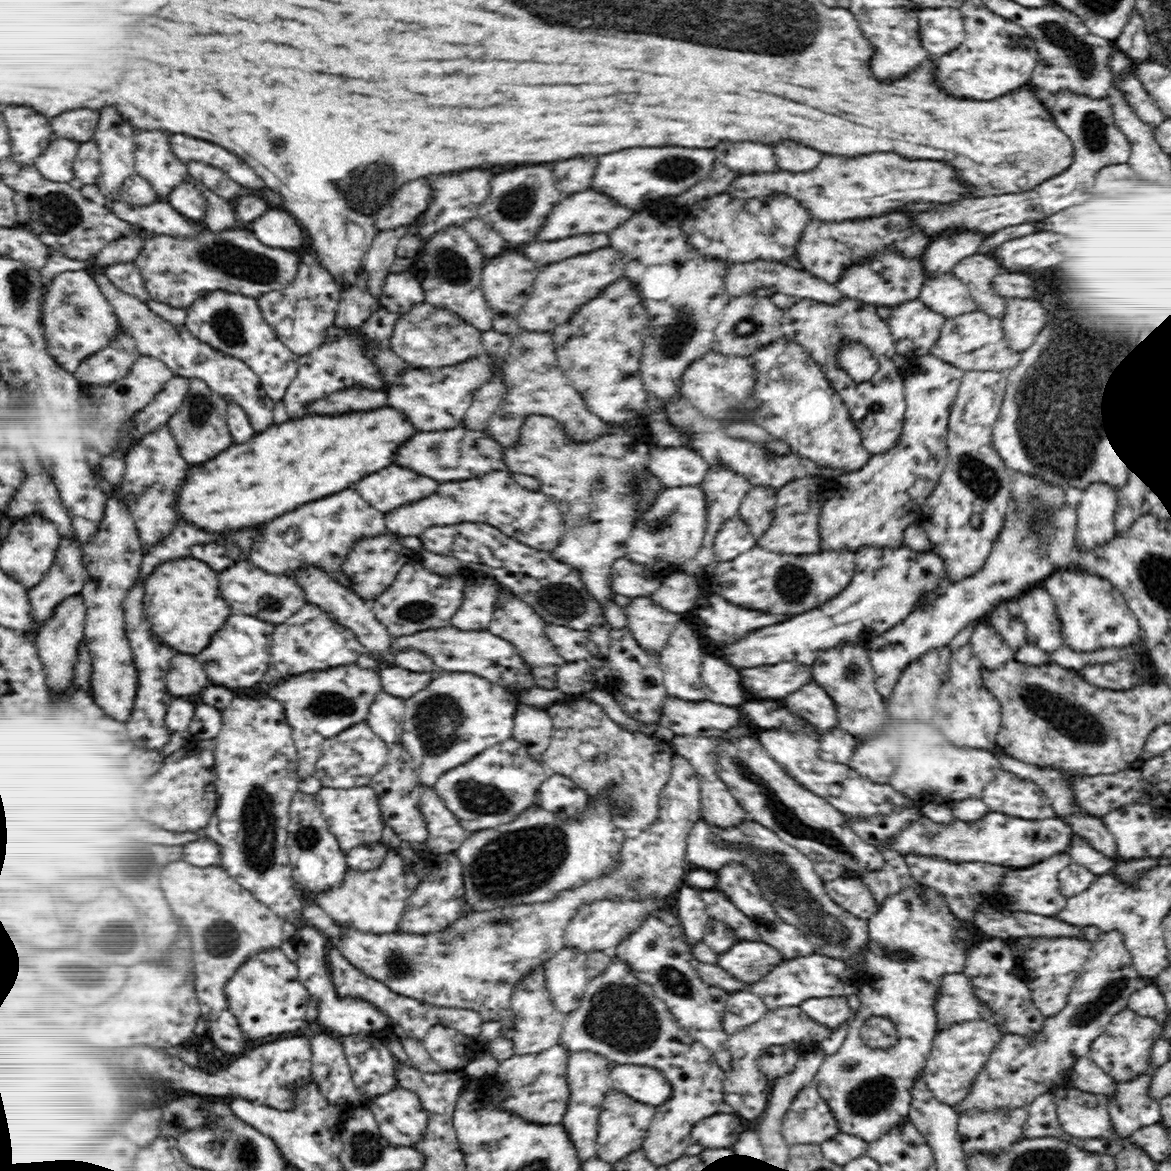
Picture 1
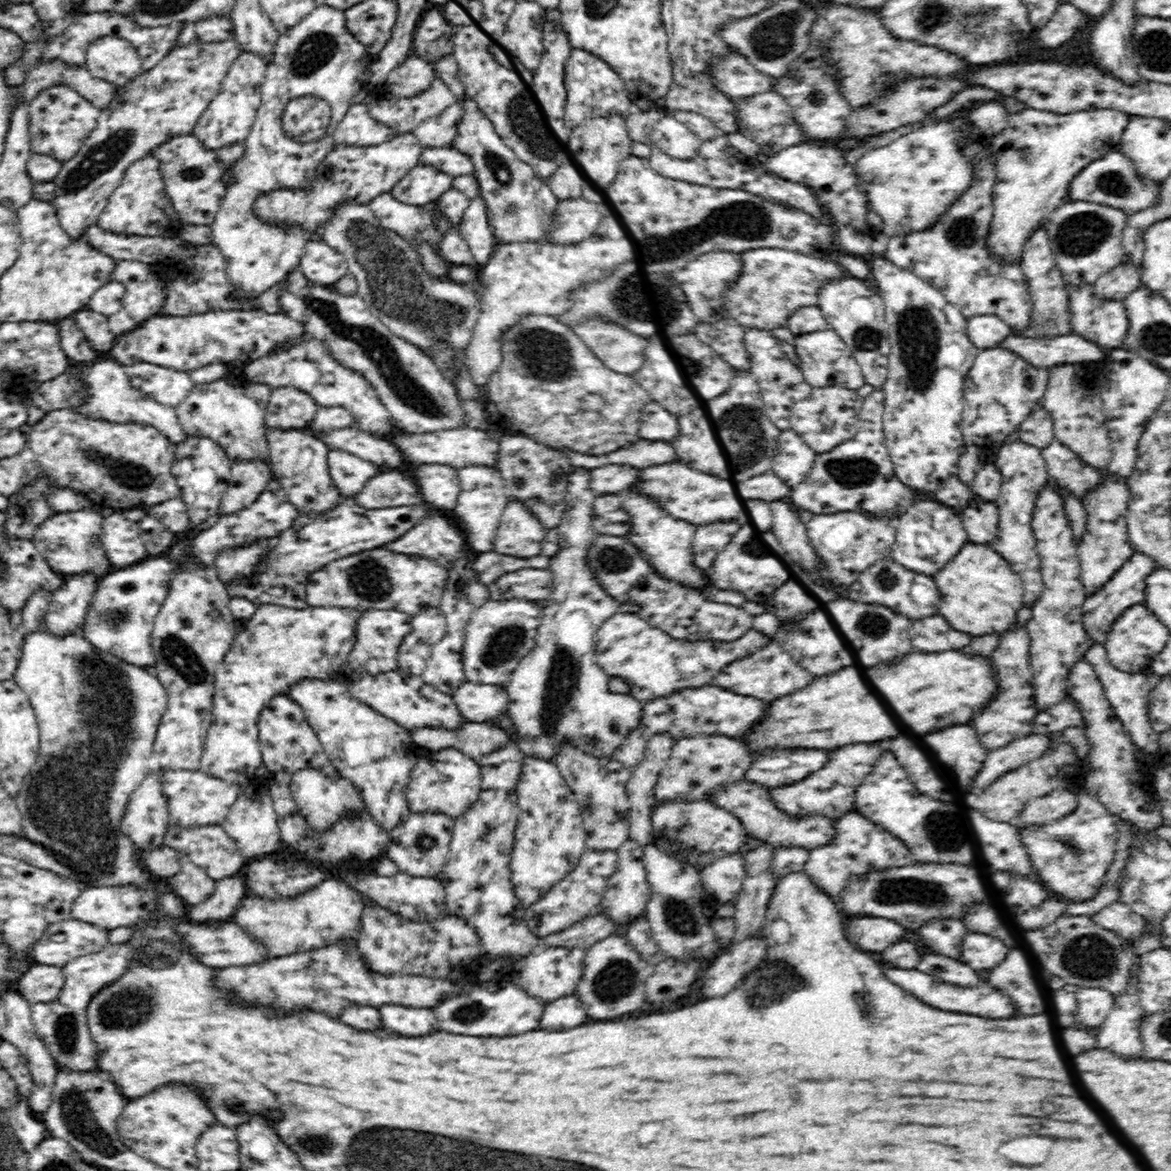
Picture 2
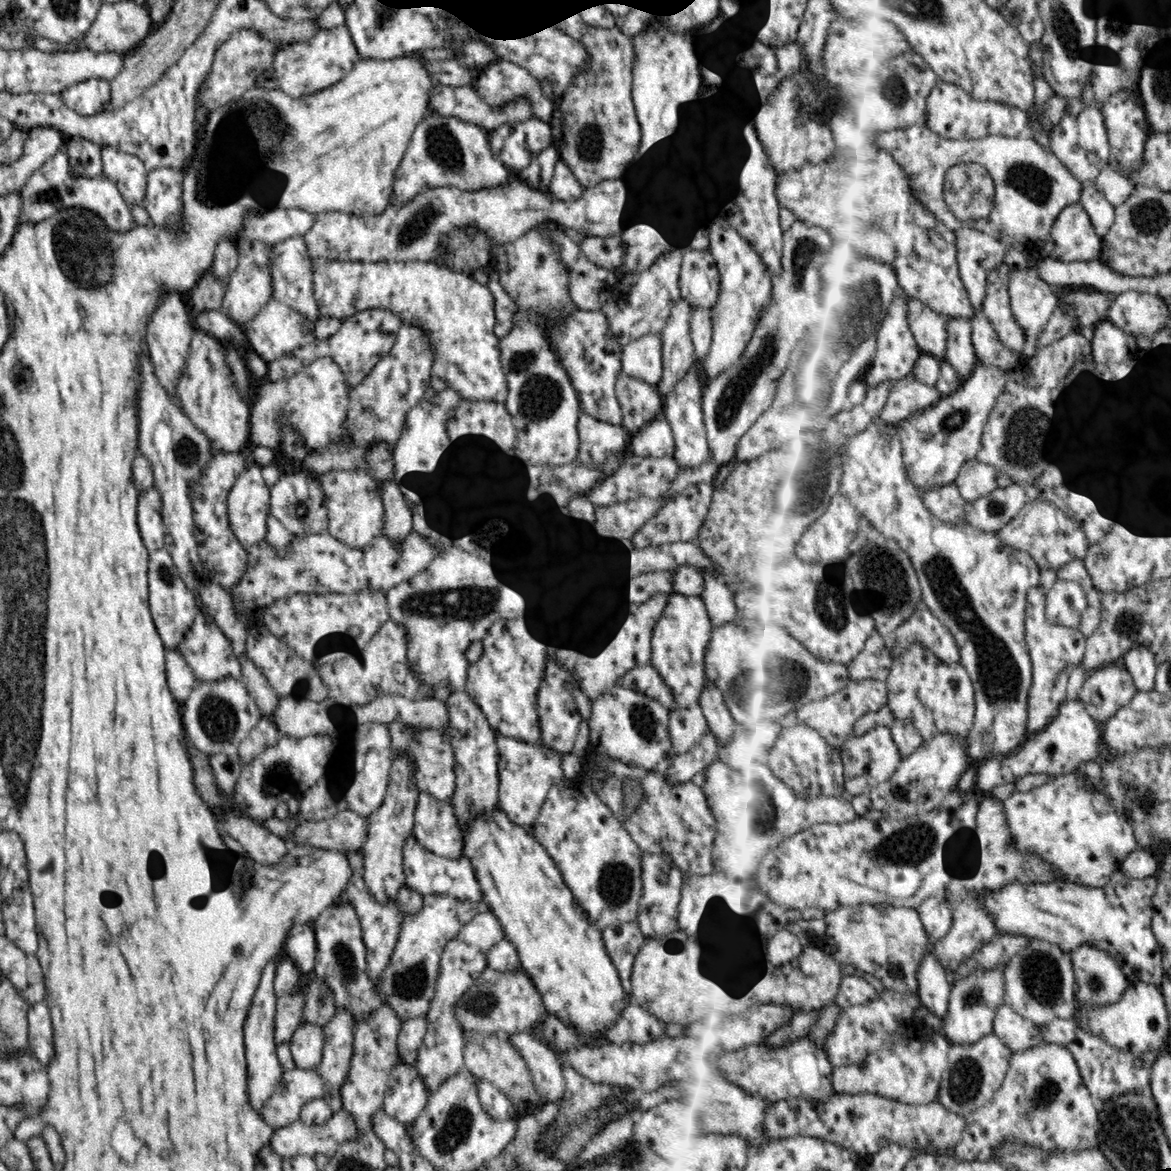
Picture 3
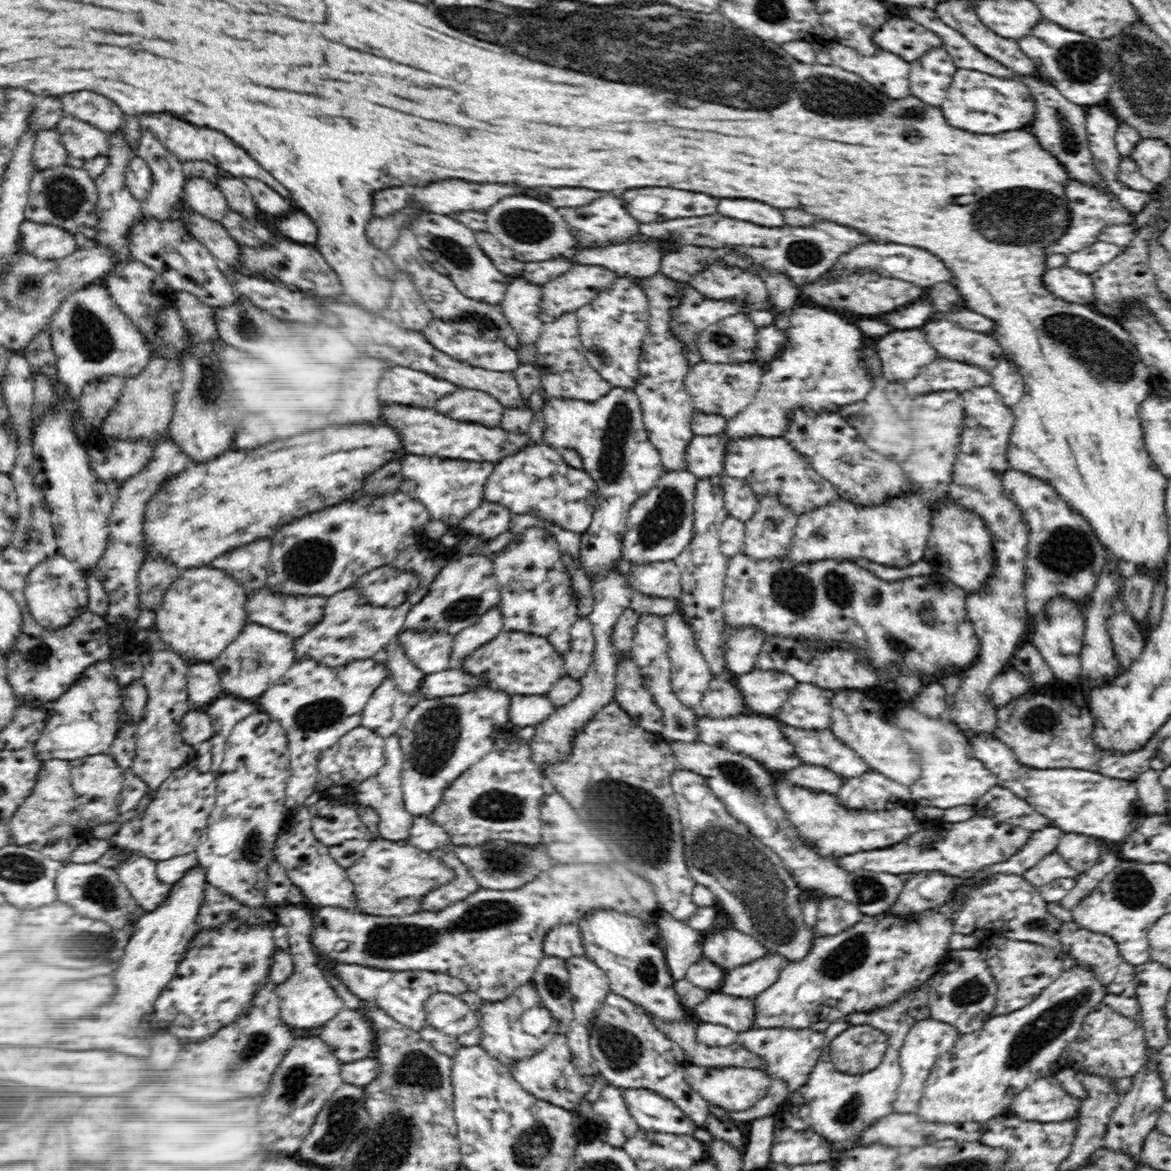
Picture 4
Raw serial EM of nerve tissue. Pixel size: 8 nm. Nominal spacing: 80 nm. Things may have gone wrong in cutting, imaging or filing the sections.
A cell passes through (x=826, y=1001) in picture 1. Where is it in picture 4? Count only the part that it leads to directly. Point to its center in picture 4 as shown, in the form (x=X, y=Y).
(x=792, y=1056)

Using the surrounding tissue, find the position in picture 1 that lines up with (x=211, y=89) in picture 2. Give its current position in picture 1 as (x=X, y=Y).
(x=977, y=1073)

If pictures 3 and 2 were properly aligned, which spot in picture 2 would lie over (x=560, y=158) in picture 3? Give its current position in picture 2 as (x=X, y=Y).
(x=145, y=508)

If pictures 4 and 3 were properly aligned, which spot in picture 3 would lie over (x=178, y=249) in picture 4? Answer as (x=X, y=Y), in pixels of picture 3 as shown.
(x=364, y=1060)

